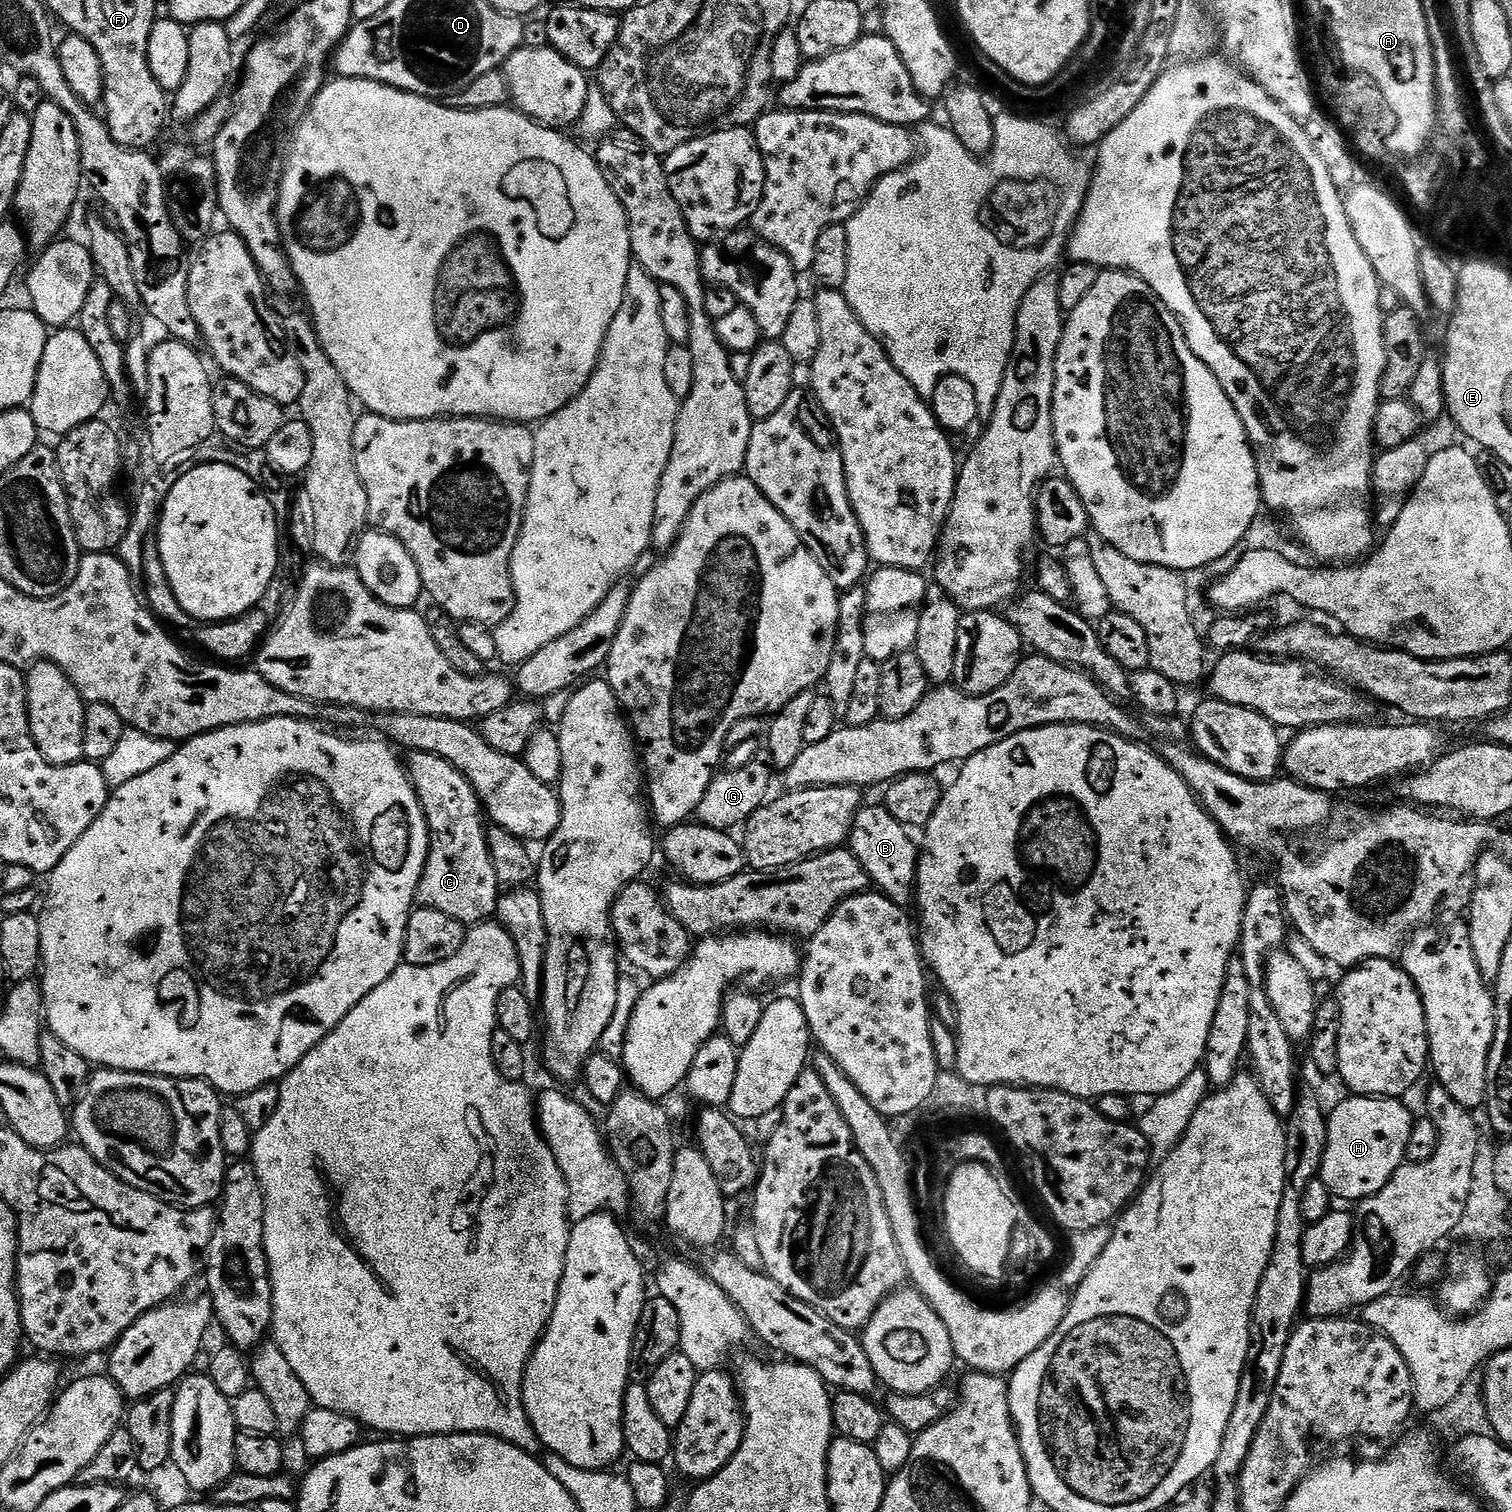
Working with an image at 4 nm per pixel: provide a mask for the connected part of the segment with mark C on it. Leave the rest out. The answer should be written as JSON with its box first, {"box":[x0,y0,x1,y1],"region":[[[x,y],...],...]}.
{"box":[406,752,502,926],"region":[[[412,752],[406,767],[428,820],[428,862],[420,879],[418,900],[425,908],[442,910],[466,926],[491,921],[502,895],[488,849],[486,816],[474,786],[450,762],[429,752]]]}

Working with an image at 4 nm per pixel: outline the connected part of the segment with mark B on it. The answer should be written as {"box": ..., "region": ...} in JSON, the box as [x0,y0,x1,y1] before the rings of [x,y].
{"box":[850,806,921,906],"region":[[[883,806],[876,808],[861,807],[854,818],[850,847],[862,862],[871,883],[889,900],[901,906],[913,903],[916,887],[916,871],[920,866],[921,849],[912,841],[913,833],[887,812]]]}

